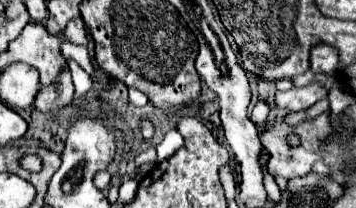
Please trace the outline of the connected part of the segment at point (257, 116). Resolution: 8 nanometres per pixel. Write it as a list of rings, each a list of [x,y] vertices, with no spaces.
[[[257,102],[253,112],[251,112],[251,122],[259,128],[267,126],[267,118],[269,118],[269,106],[265,102]]]

